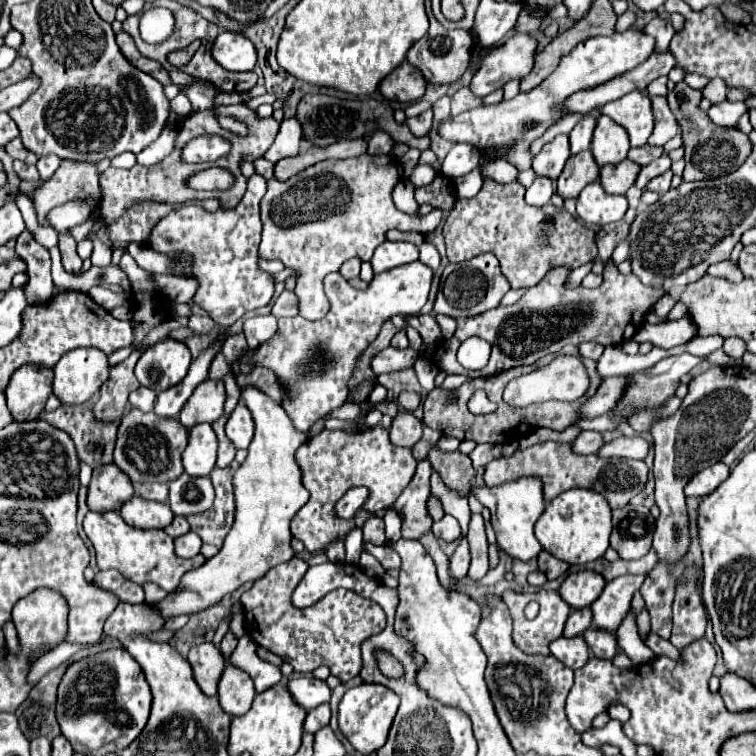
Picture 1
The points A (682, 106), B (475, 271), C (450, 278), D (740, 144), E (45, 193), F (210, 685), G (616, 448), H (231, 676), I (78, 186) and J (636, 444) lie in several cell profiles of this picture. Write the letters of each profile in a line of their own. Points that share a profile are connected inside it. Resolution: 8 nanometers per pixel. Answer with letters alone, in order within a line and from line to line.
A D
B C
E I
F
G J
H

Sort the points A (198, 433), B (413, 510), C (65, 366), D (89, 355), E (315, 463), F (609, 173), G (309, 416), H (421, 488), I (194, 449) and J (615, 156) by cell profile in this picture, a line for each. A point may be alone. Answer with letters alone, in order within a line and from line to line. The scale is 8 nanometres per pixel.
A I
B H
C D
E
F
G
J

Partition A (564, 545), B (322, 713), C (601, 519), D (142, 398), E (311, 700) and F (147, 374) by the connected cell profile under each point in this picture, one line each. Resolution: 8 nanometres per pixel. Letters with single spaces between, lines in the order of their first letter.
A C
B
D
E
F

